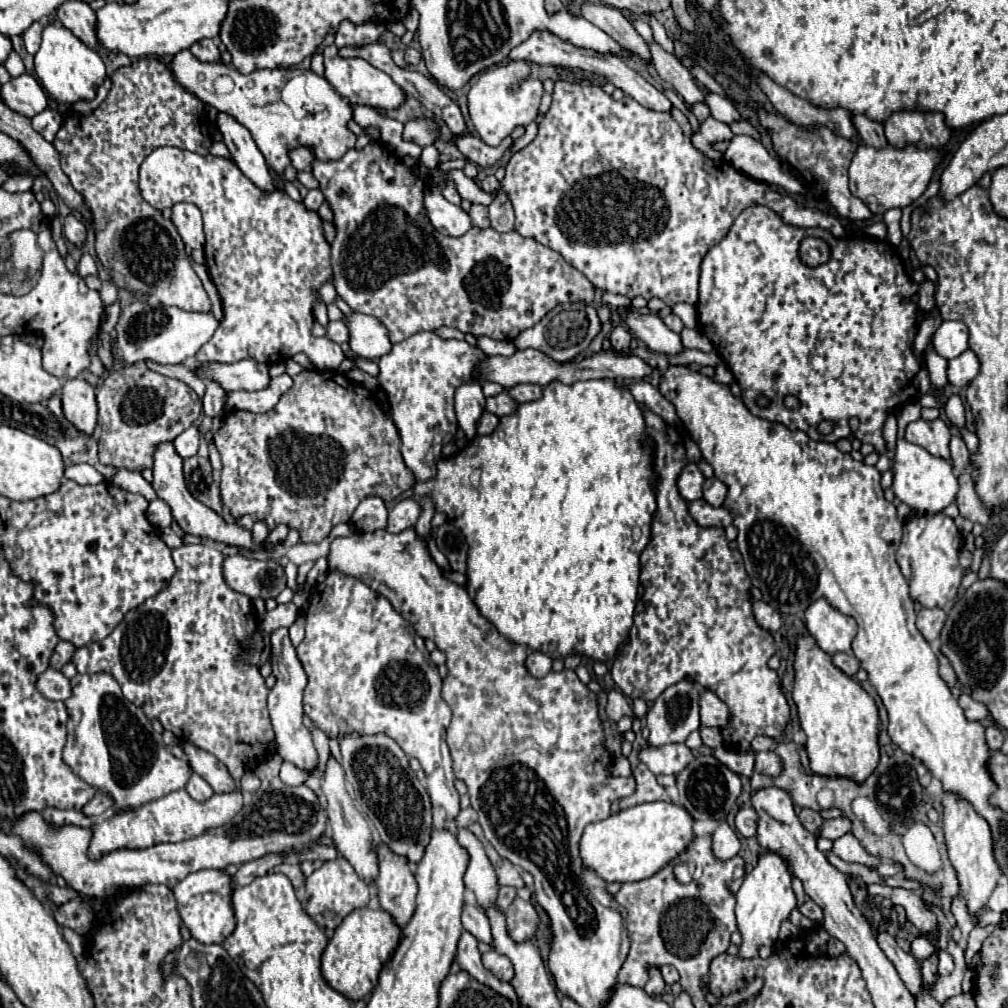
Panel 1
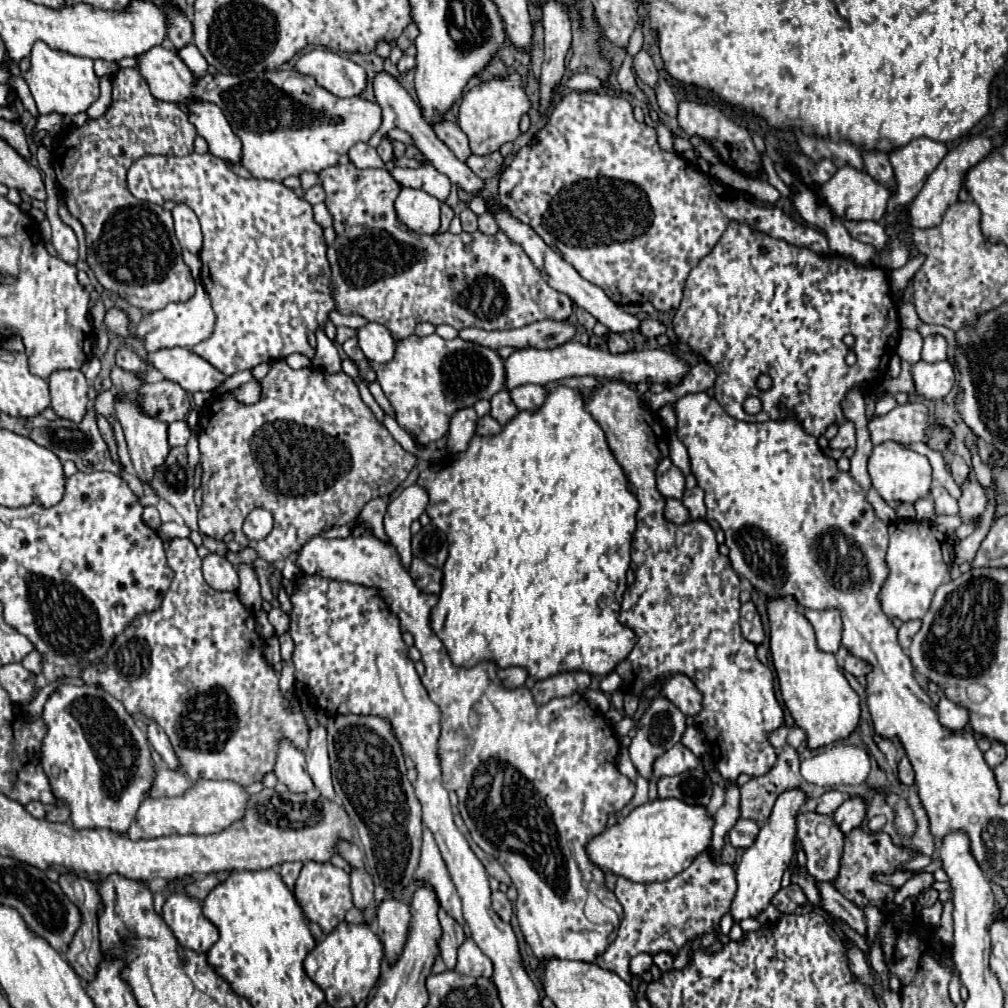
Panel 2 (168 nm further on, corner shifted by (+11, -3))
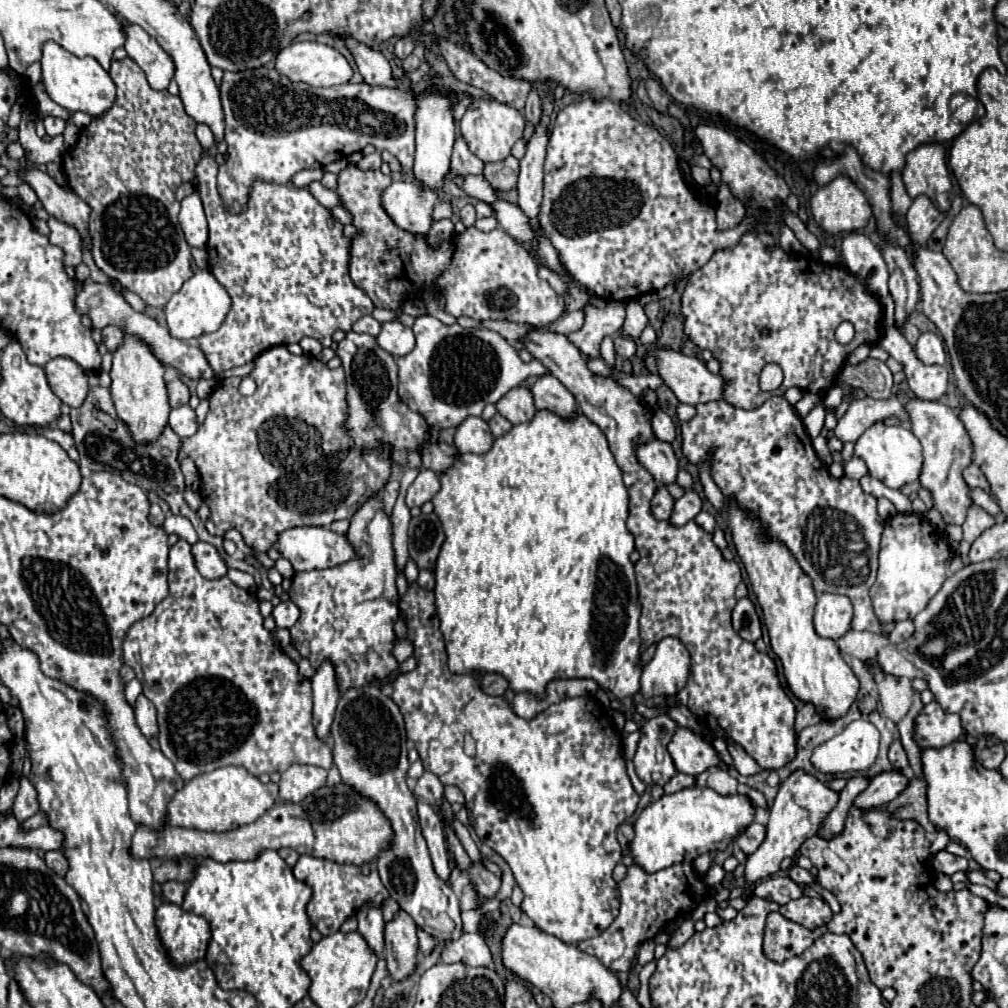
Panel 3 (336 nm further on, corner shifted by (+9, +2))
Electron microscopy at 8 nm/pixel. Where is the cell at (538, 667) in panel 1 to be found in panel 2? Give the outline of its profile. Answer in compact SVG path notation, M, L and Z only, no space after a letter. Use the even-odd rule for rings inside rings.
M507 667L507 669L499 669L497 675L499 675L499 679L505 683L505 687L509 687L509 689L521 687L521 685L527 681L527 677L529 677L529 673L527 673L523 667Z

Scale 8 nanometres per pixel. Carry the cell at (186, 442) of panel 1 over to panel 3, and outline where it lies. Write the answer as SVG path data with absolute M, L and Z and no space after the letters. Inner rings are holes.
M189 404L173 408L171 414L169 414L169 426L175 430L175 434L179 438L193 436L199 430L199 422L197 422L197 416L195 416L195 410Z

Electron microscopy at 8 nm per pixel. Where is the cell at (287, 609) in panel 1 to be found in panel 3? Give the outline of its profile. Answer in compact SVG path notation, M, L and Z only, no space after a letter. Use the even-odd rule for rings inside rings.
M281 602L273 608L273 618L279 628L291 628L299 618L299 608L293 602Z

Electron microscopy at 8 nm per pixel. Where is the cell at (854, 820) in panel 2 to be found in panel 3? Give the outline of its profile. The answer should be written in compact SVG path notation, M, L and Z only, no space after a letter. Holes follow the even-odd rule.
M881 772L875 778L871 778L869 786L855 798L855 806L869 810L869 808L879 808L895 800L909 784L909 778L899 772Z

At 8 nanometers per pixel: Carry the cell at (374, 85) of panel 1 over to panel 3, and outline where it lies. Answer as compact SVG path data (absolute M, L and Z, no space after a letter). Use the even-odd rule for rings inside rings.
M291 42L283 50L279 50L275 58L275 70L281 76L287 76L291 82L305 82L309 86L335 86L351 80L353 70L343 54L335 48L319 44L319 42Z

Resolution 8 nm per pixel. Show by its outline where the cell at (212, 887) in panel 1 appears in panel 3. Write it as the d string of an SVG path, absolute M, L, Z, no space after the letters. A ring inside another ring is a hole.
M163 902L155 912L155 924L167 958L175 966L189 966L203 960L211 940L209 922L203 916L185 912L177 904Z

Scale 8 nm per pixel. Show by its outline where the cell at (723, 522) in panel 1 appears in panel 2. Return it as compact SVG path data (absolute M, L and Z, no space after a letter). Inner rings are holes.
M667 499L665 517L667 517L671 523L675 523L675 525L683 525L683 523L689 523L689 521L691 521L689 511L685 509L685 505L683 505L679 499Z

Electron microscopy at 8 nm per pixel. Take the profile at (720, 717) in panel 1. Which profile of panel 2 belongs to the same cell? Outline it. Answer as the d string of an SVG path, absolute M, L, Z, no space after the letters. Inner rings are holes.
M673 675L663 687L661 695L665 695L669 701L673 701L685 715L699 715L703 707L703 695L699 689L687 679L685 675Z

